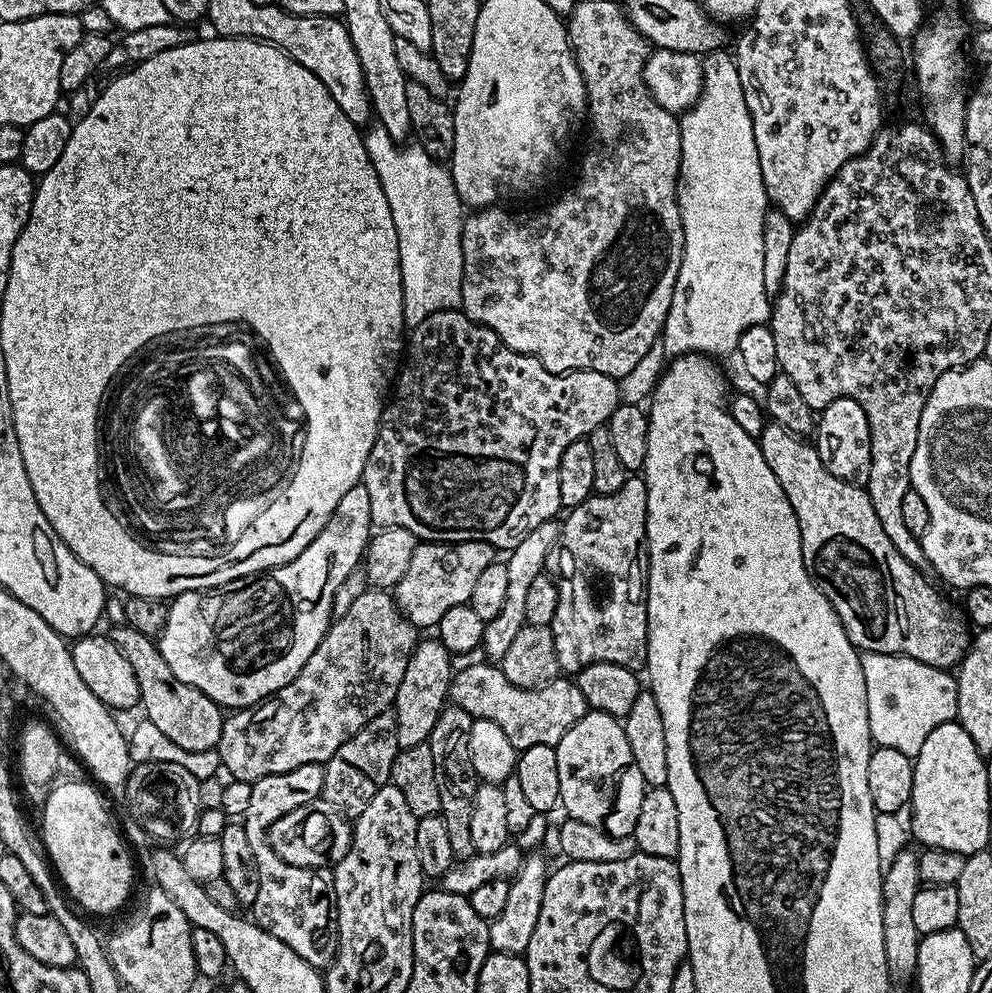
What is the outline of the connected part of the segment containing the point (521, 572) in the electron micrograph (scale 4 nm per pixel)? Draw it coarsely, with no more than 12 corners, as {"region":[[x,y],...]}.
{"region":[[555,519],[507,553],[506,599],[484,625],[485,657],[499,662],[526,624],[526,593],[560,538]]}

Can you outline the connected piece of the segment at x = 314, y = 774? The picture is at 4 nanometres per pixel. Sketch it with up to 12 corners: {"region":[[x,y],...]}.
{"region":[[323,764],[251,781],[242,823],[258,866],[251,919],[326,970],[332,872],[290,866],[266,826],[321,799]]}

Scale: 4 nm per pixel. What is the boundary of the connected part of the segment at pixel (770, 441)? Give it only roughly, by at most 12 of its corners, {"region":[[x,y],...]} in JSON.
{"region":[[805,437],[758,439],[860,652],[955,669],[969,621]]}

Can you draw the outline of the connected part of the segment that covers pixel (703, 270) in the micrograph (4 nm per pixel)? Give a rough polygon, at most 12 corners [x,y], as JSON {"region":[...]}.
{"region":[[735,59],[679,117],[669,357],[772,319],[768,192]]}

